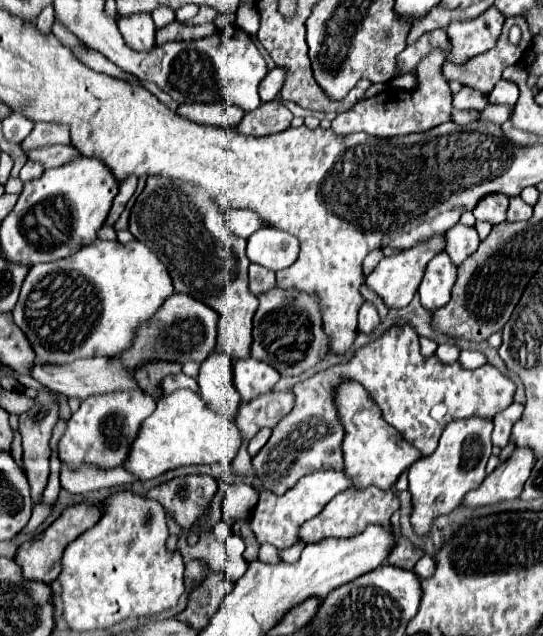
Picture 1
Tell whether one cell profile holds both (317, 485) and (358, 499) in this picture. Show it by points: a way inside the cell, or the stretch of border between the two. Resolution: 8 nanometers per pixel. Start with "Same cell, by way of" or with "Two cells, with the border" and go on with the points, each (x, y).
Two cells, with the border (298, 540), (299, 528), (306, 521), (318, 516), (318, 513), (321, 513), (322, 509), (338, 493), (352, 487)

